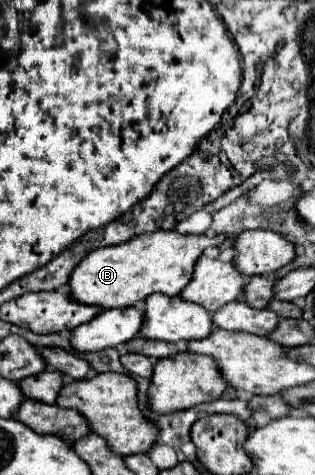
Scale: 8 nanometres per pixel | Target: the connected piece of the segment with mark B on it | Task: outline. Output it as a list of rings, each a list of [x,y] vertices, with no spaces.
[[[158,230],[130,238],[124,244],[96,248],[86,254],[84,260],[72,270],[68,282],[70,296],[74,302],[98,306],[102,310],[136,306],[154,292],[176,296],[192,280],[194,264],[200,258],[202,250],[208,246],[220,246],[222,242],[224,236],[182,236],[174,230]]]

